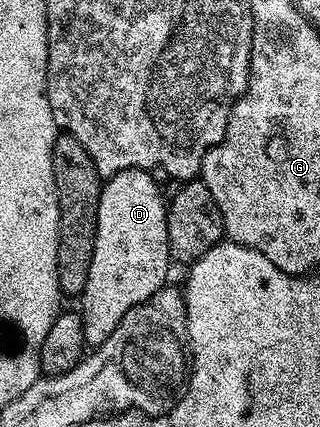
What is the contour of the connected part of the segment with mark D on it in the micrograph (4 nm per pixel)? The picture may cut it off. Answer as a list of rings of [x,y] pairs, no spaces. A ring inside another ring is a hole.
[[[127,169],[118,171],[118,175],[107,178],[100,190],[98,203],[98,231],[94,239],[94,259],[90,259],[90,279],[78,298],[80,318],[84,321],[84,340],[95,347],[106,343],[114,327],[122,323],[122,315],[130,307],[138,307],[150,299],[160,289],[165,288],[170,266],[168,251],[168,206],[166,197],[160,194],[160,185],[147,169]]]

